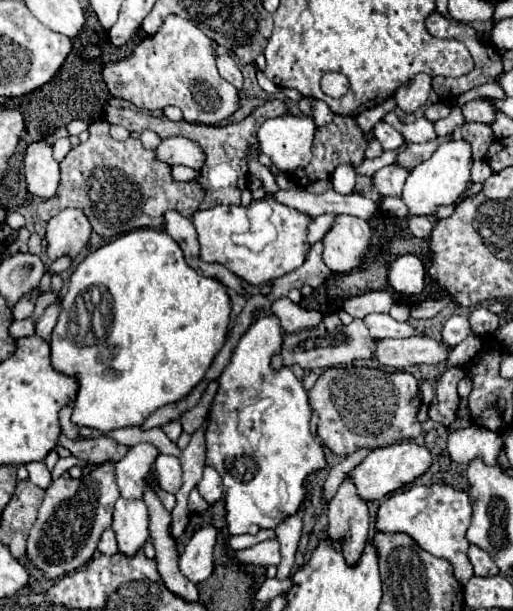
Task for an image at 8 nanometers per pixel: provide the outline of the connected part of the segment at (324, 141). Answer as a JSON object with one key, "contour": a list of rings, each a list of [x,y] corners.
{"contour":[[[334,115],[332,123],[318,127],[316,131],[318,135],[314,137],[314,145],[312,145],[312,161],[308,167],[300,169],[294,173],[296,181],[302,187],[312,185],[314,181],[320,179],[328,179],[336,167],[340,165],[360,165],[364,161],[364,151],[368,147],[368,137],[364,135],[364,131],[358,127],[354,117],[342,117],[342,115]]]}

